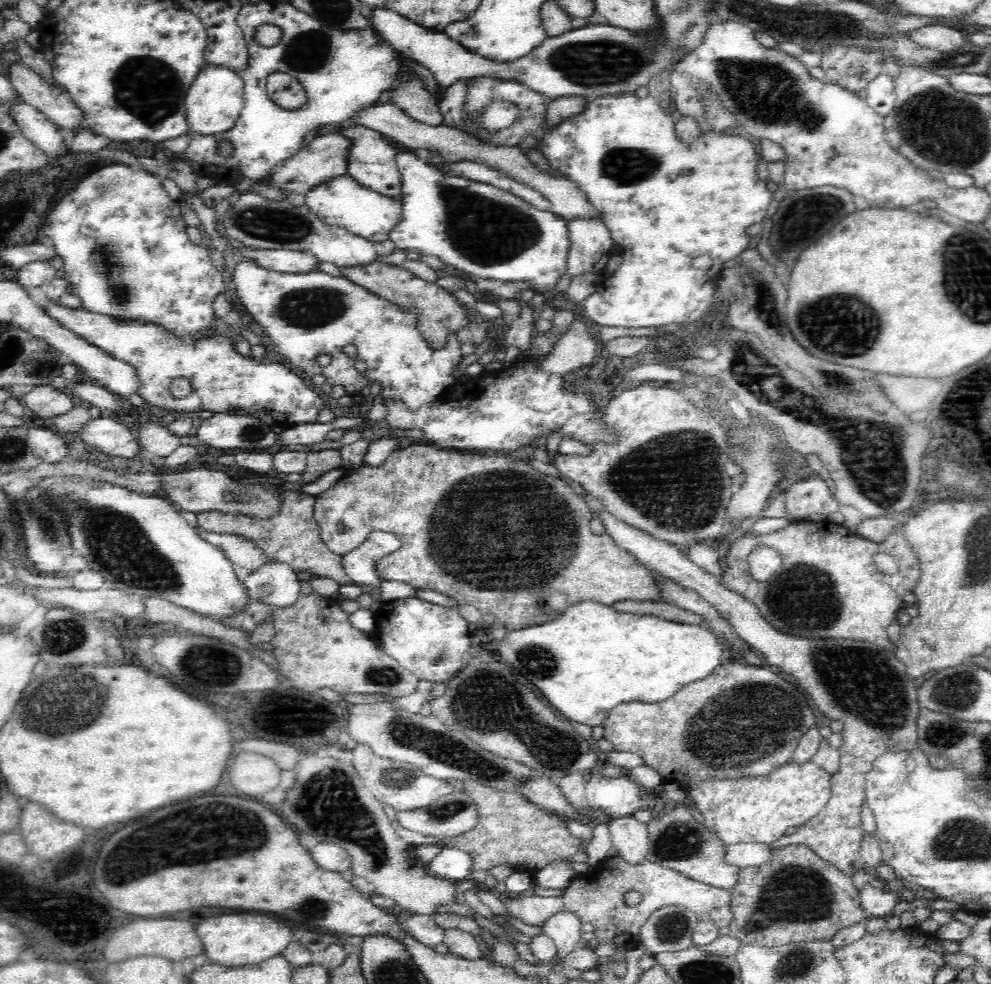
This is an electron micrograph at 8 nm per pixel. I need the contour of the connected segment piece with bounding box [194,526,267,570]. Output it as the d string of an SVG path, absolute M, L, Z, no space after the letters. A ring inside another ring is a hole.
M200 526L194 529L202 537L202 540L222 551L231 564L238 564L240 568L251 570L258 568L262 562L266 562L267 554L247 536L240 536L233 532L224 534L208 532Z

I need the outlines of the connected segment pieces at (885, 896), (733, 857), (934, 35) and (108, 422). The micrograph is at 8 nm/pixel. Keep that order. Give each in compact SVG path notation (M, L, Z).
M867 883L861 890L858 891L858 900L863 912L866 915L872 914L874 917L887 917L887 914L900 900L900 884L897 891L892 891L886 888L878 888Z
M737 843L726 845L726 860L738 868L755 867L768 862L773 857L772 845L763 843Z
M946 25L921 28L911 32L908 38L920 49L932 49L942 52L960 49L962 44L968 41L968 37L963 31Z
M104 414L92 419L85 431L75 438L81 439L90 446L96 446L100 452L120 458L140 458L142 445L132 436L126 424L115 415Z

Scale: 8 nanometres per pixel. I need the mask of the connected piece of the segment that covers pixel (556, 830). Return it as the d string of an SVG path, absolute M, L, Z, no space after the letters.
M474 781L459 783L478 805L481 816L478 826L462 836L450 839L442 847L454 847L473 856L473 870L490 870L499 864L534 873L556 858L571 858L580 852L583 842L570 834L558 815L537 807L520 792L504 792Z

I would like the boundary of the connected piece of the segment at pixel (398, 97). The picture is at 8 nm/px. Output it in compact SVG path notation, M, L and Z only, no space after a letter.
M420 85L409 87L394 86L392 90L394 104L398 105L410 118L430 127L442 126L444 116L430 93Z

